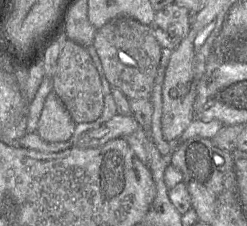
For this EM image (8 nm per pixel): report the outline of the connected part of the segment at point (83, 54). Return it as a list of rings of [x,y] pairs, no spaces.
[[[65,39],[52,79],[53,91],[76,124],[93,122],[100,117],[104,106],[102,84],[87,47]]]

